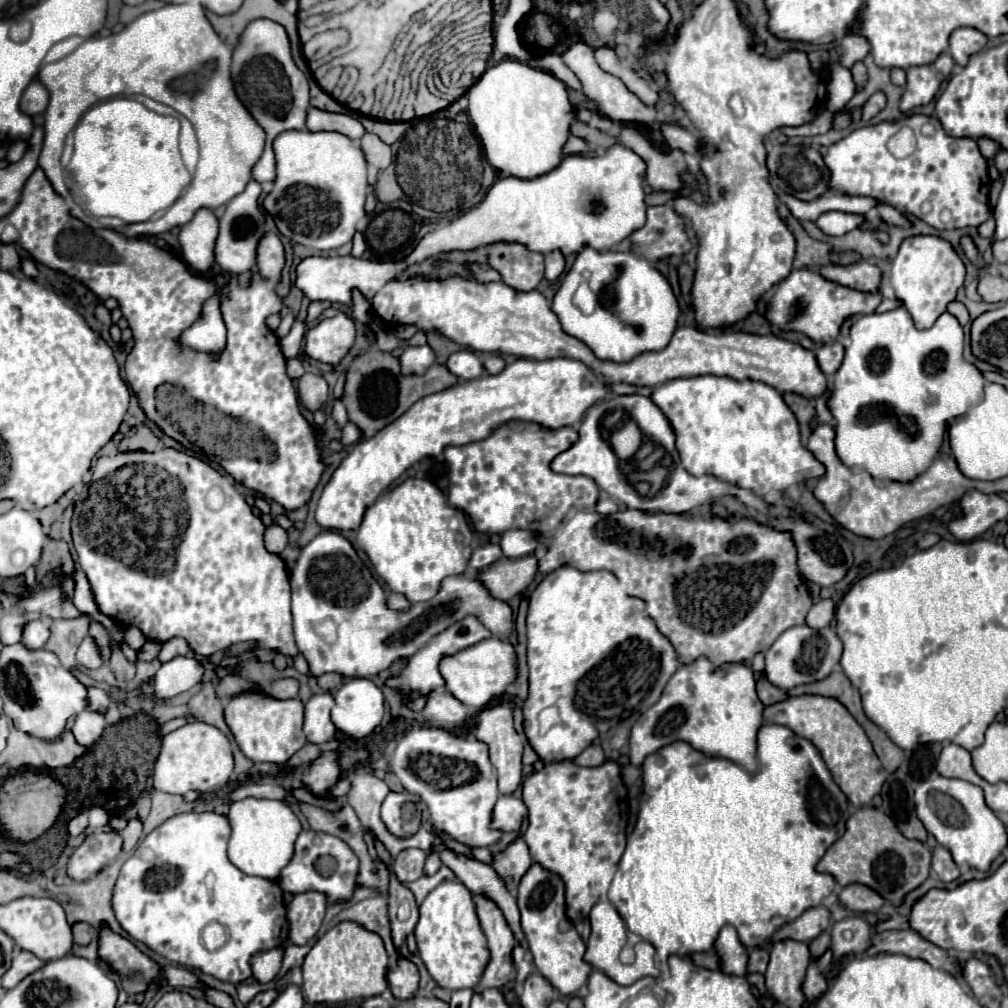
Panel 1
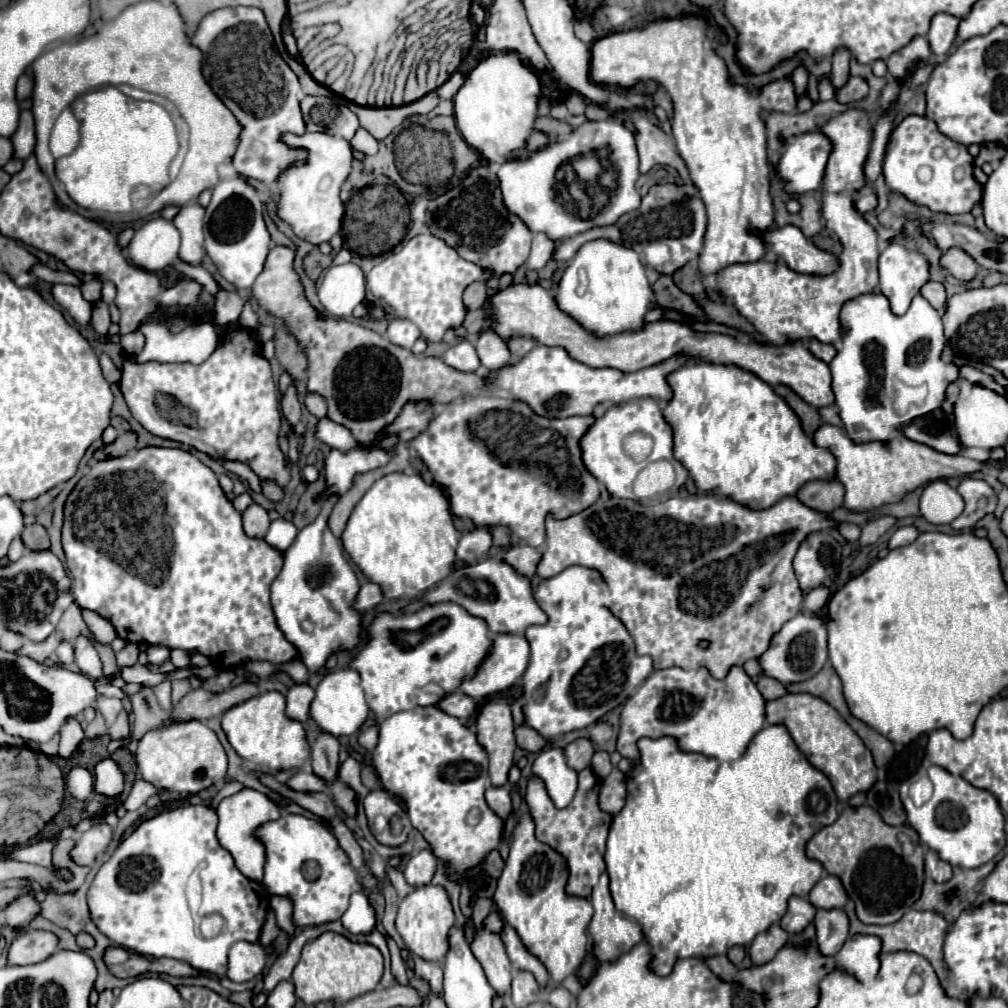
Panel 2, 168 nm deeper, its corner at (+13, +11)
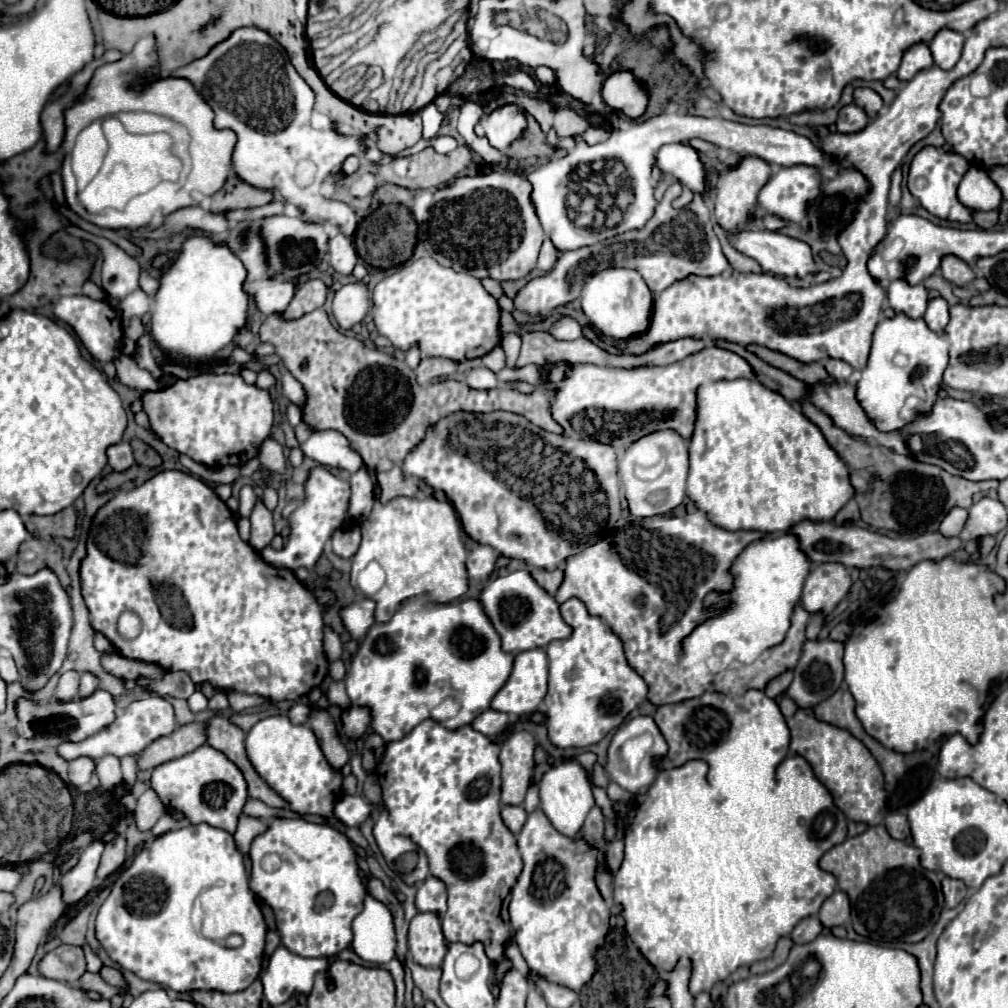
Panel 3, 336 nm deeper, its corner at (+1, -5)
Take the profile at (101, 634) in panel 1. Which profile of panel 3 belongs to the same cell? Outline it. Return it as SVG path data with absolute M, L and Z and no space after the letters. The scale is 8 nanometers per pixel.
M84 672L82 674L82 680L80 680L80 692L78 696L90 696L94 690L98 688L98 678L92 674L92 672Z

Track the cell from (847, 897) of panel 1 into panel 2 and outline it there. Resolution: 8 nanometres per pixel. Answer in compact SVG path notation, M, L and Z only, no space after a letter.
M824 876L810 890L810 902L814 908L842 908L848 902L848 896L836 876Z

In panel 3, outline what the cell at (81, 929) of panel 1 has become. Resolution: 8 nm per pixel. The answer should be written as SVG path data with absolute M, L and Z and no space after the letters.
M102 966L102 968L100 968L100 976L102 976L108 984L112 984L112 986L118 986L118 988L124 988L124 990L126 990L126 982L124 982L122 974L120 974L116 968Z

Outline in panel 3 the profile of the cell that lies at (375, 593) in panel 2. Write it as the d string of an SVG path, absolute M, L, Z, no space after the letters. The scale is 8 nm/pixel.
M362 598L362 600L356 600L352 606L348 606L340 612L344 626L348 628L352 638L362 640L366 636L368 628L374 624L374 610L376 610L374 600Z

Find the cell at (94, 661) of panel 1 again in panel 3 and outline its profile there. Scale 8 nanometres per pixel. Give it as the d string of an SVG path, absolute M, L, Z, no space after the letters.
M70 670L70 672L64 672L60 676L60 682L58 682L58 688L56 688L56 696L60 700L72 700L76 694L78 694L78 684L80 684L80 674L76 670Z

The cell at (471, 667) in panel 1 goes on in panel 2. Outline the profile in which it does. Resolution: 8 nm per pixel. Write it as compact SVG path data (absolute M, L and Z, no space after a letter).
M498 634L494 638L492 652L480 664L476 676L472 680L462 682L460 690L464 694L472 696L474 700L484 700L484 698L496 694L496 692L504 692L504 690L512 688L518 678L522 678L522 674L524 674L524 670L528 666L528 660L530 660L530 646L528 646L528 640L524 636L518 636L518 634Z

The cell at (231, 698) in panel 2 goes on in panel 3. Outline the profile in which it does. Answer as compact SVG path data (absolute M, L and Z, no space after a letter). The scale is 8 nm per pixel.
M190 722L190 724L178 726L172 734L154 740L154 744L150 744L138 758L138 766L142 770L154 768L168 760L180 758L206 742L208 742L208 734L206 734L204 722Z

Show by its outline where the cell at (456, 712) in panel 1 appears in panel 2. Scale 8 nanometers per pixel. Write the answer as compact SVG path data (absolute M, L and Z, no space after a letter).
M452 692L448 694L440 704L438 704L440 710L444 710L446 714L450 716L456 716L456 718L462 718L462 720L468 720L476 710L478 710L478 704L466 696L464 692Z

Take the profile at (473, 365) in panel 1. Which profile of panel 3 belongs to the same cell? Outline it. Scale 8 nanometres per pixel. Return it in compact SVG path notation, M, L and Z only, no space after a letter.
M480 366L480 368L472 368L470 372L466 372L466 384L476 390L488 390L488 388L498 386L498 378L486 366Z

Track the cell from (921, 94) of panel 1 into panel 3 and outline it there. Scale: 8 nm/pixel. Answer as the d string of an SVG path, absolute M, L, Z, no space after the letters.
M920 42L920 44L914 44L902 58L902 64L896 72L898 80L900 82L906 82L910 80L916 72L924 70L924 68L932 68L934 66L934 58L932 58L932 52L928 48L928 44Z

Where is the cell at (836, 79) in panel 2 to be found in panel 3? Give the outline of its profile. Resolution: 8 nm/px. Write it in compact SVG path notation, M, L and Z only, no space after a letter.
M854 102L848 104L848 106L844 106L844 108L840 108L838 120L836 120L838 132L844 132L844 134L848 134L848 132L858 132L858 130L862 130L866 124L868 124L866 112L864 112L860 106L856 106Z

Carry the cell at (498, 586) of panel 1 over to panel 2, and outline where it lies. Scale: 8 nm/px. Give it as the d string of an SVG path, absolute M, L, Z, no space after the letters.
M512 546L506 554L504 560L514 566L522 576L532 578L536 574L538 560L542 560L542 548L532 548L532 546Z

